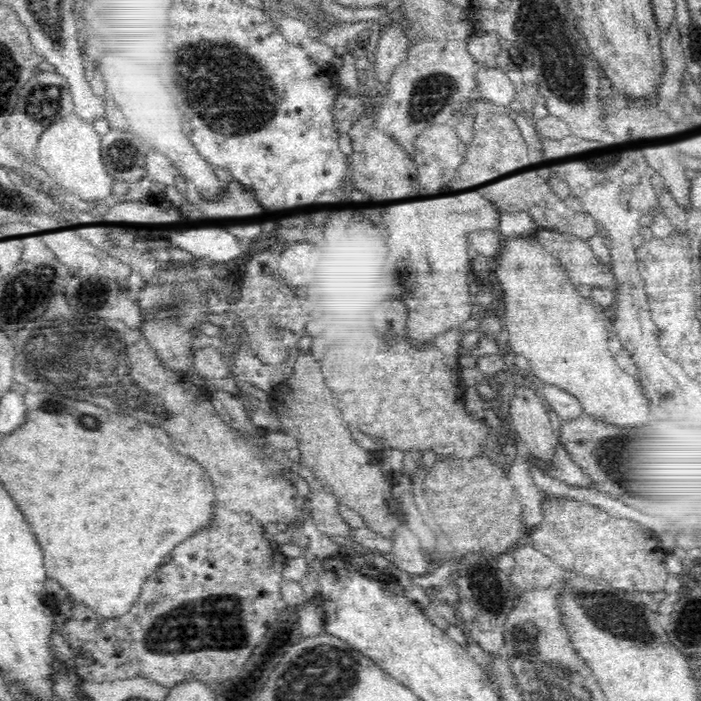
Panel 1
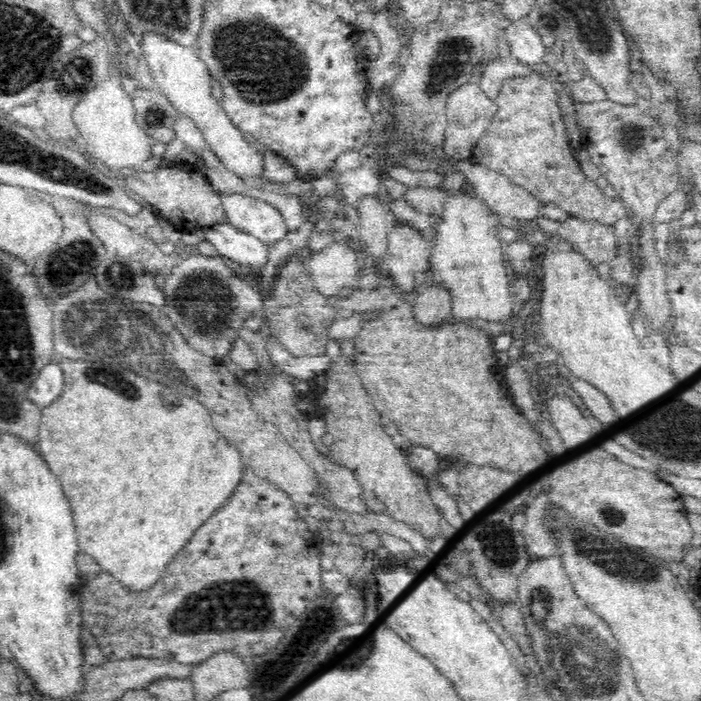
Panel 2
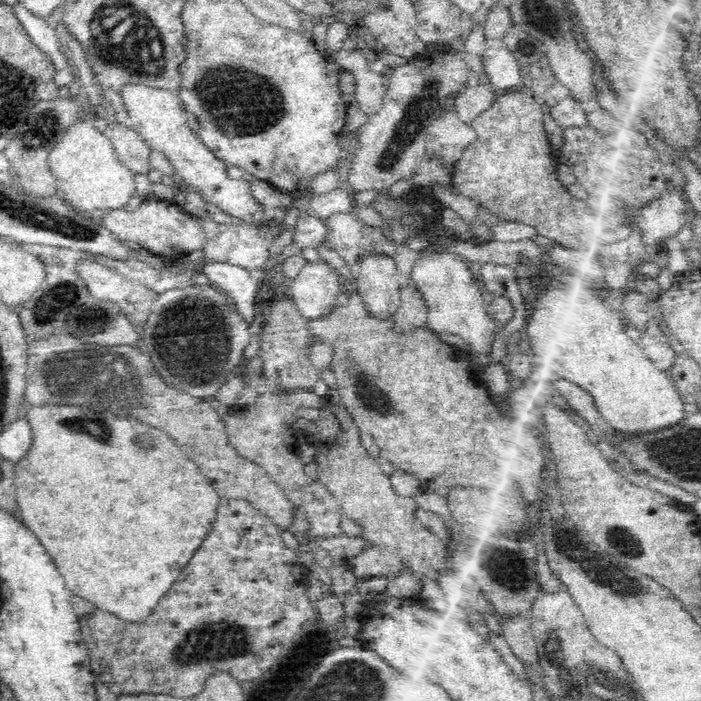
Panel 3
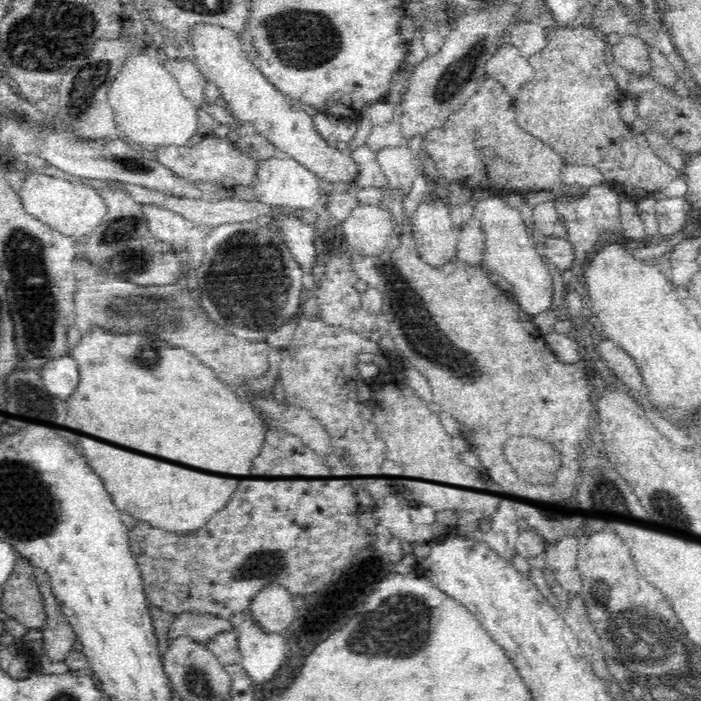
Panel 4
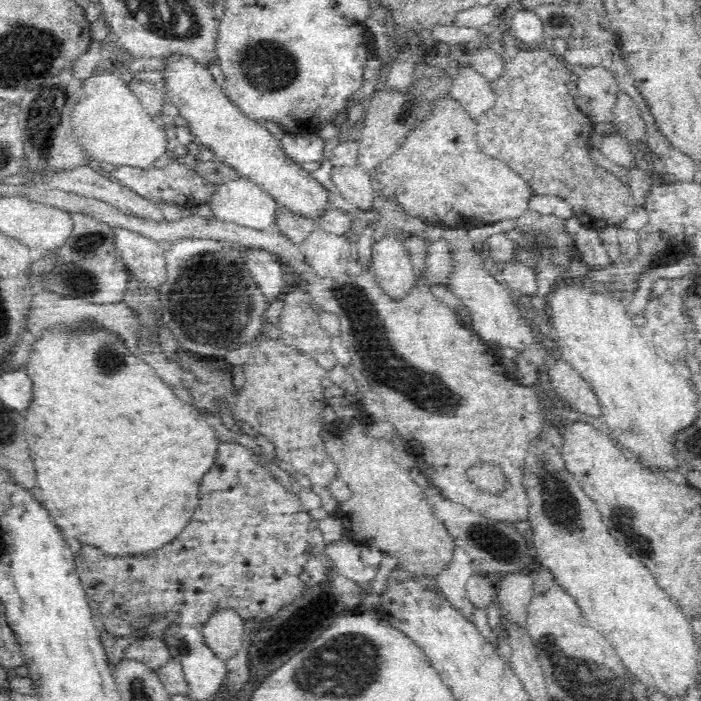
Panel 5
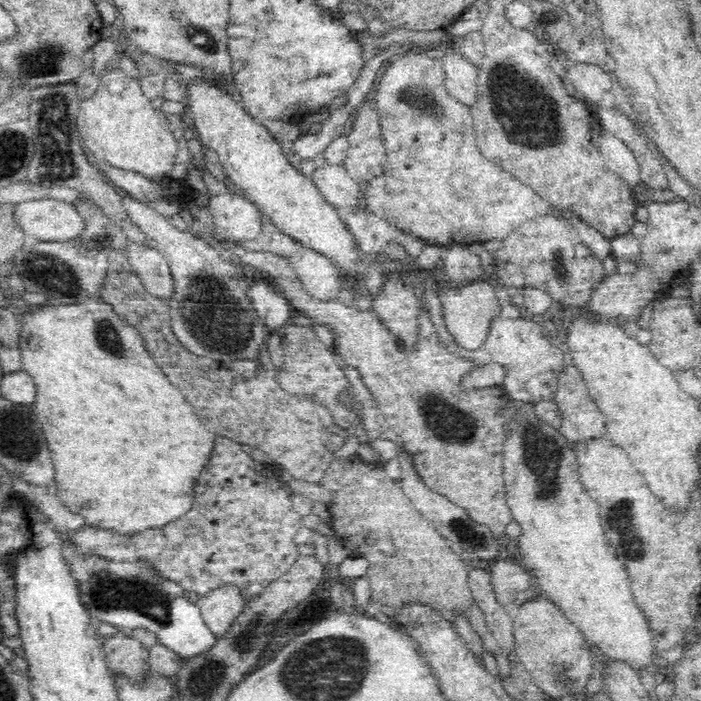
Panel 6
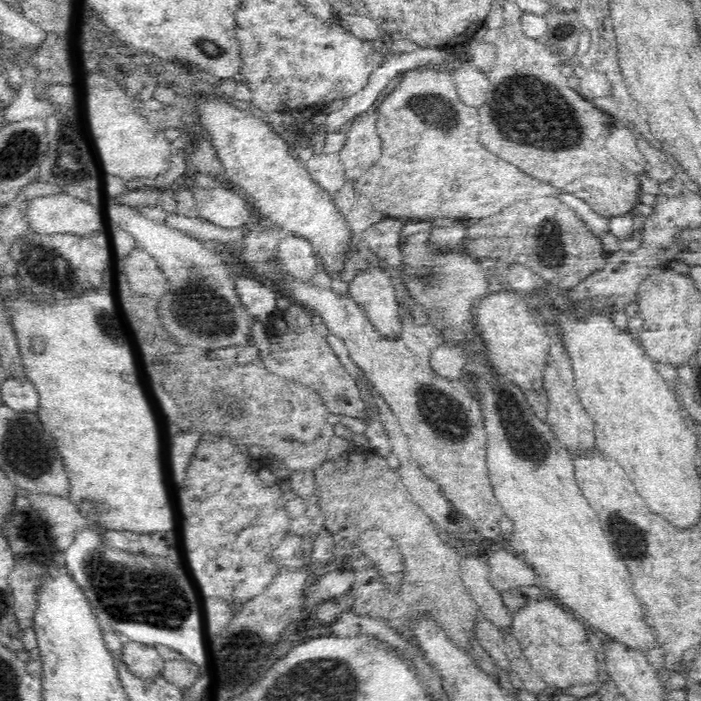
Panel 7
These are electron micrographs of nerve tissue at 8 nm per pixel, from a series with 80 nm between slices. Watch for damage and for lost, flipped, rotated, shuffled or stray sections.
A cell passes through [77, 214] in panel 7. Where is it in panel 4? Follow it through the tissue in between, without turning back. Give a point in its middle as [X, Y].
[72, 208]

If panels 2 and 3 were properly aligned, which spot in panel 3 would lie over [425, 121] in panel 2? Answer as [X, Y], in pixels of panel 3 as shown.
[404, 152]

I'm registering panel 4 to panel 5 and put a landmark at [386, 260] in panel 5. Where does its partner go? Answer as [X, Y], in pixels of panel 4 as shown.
[425, 237]

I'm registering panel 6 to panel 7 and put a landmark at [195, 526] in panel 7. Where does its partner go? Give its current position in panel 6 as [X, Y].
[209, 518]

